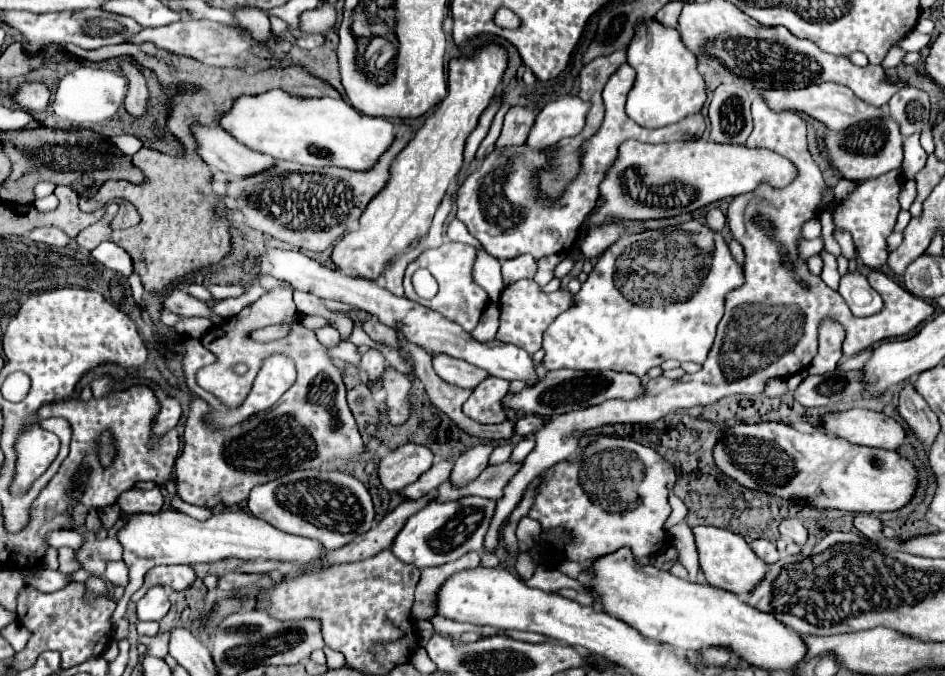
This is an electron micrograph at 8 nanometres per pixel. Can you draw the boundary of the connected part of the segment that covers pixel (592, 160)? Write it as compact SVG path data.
M621 64L617 72L609 78L602 94L605 105L605 116L601 128L593 138L589 138L583 146L583 172L581 176L567 188L565 196L559 202L545 204L541 208L541 198L533 182L533 172L543 164L543 150L529 150L527 146L509 146L495 148L481 164L479 170L469 174L457 190L457 218L469 228L469 232L481 242L485 252L497 260L509 260L523 254L531 254L535 260L541 260L551 254L569 252L577 238L581 224L593 212L597 204L599 182L605 176L605 170L617 156L617 146L621 140L635 138L642 142L677 142L677 140L695 140L701 138L705 130L705 122L701 114L689 116L679 124L663 126L663 128L643 128L635 124L625 114L627 92L631 90L635 80L635 72L629 64Z

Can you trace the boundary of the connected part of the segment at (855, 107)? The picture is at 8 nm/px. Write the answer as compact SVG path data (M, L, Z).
M825 82L825 84L813 84L809 88L801 88L801 90L761 90L763 100L769 104L769 108L773 108L775 112L803 112L819 122L823 122L829 130L843 130L849 124L857 124L861 120L867 118L877 118L881 116L881 108L869 106L863 100L859 100L849 88L843 88L841 84L833 84L833 82Z

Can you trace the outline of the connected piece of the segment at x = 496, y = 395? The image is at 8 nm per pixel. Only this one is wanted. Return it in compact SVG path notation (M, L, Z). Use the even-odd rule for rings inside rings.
M485 378L475 392L469 396L469 400L463 404L463 412L481 424L499 424L507 420L505 408L501 404L501 398L509 392L509 382L499 378Z

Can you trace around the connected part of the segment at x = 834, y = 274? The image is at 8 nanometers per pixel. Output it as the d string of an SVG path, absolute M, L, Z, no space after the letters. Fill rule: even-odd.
M823 250L821 254L823 254L823 262L825 262L823 272L821 272L821 280L823 280L829 288L837 290L839 278L841 278L841 274L839 274L839 270L837 270L837 260L835 260L835 256L831 256L831 254L825 252L825 250Z

